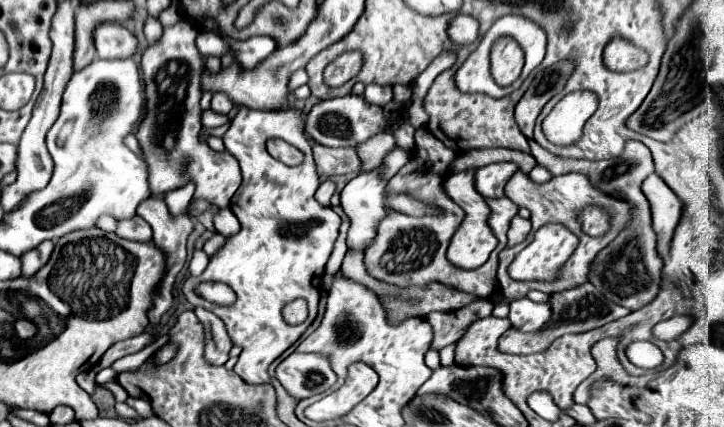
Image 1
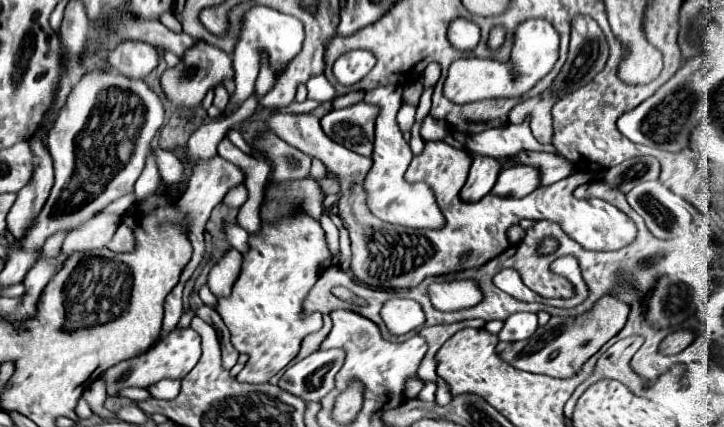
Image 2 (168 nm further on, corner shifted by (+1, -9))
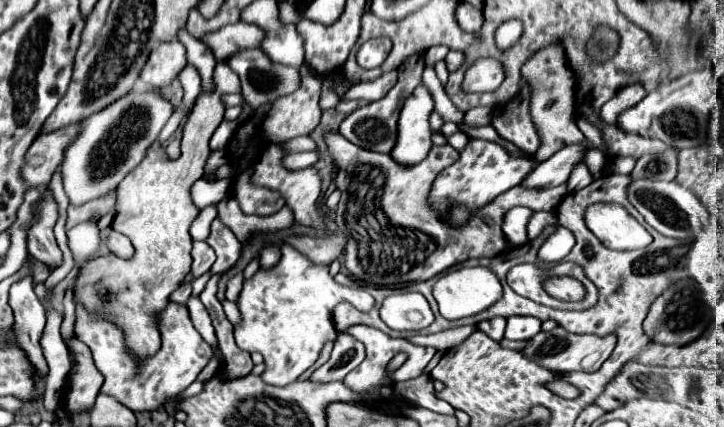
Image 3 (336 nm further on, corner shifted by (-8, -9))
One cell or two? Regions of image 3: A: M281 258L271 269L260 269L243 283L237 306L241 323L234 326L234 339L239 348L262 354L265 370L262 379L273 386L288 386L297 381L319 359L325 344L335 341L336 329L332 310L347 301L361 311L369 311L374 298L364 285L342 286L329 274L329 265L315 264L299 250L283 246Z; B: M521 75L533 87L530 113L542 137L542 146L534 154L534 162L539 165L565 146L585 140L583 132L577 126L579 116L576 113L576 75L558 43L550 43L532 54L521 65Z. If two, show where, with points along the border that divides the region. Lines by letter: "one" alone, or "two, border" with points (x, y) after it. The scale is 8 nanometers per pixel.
A: one
B: one

